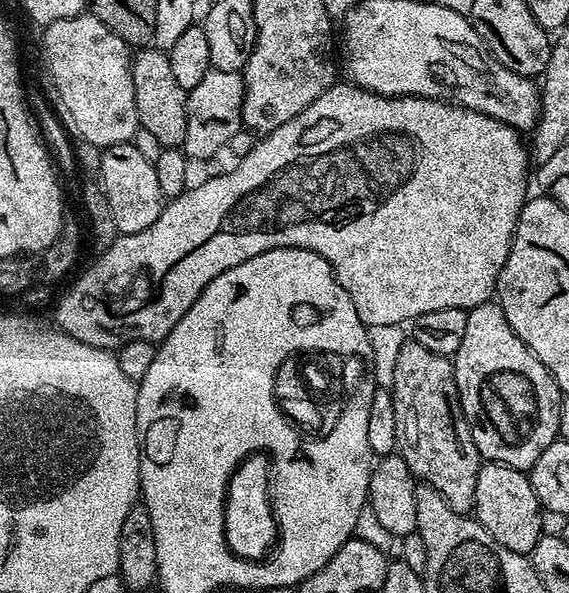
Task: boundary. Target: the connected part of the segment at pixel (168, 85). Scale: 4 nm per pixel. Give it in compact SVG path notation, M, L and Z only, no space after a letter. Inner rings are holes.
M141 48L132 55L131 61L133 63L135 108L140 129L151 132L151 136L155 136L155 140L159 140L159 144L163 148L184 147L187 136L187 91L179 88L174 74L171 72L168 53L156 48Z

